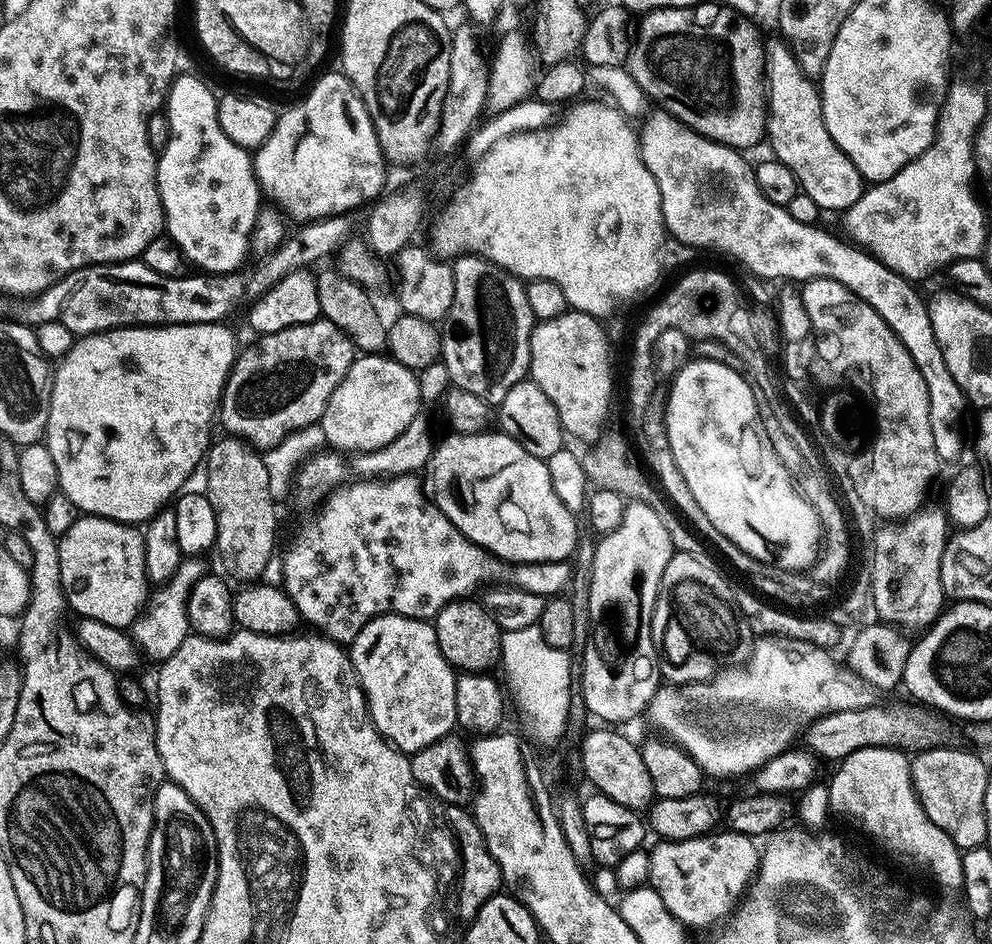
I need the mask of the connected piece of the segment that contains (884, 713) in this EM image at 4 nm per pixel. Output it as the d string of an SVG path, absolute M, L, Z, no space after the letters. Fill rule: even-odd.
M877 702L862 710L842 710L829 716L823 716L821 720L815 720L809 726L806 733L806 741L808 740L809 744L807 747L817 757L823 758L825 756L826 759L832 760L831 762L839 762L850 754L854 754L854 750L862 750L863 748L899 748L901 750L912 748L911 751L917 753L923 752L925 748L942 748L955 741L952 739L955 738L956 732L947 724L949 721L943 715L937 714L919 703L907 703L883 704L883 702Z

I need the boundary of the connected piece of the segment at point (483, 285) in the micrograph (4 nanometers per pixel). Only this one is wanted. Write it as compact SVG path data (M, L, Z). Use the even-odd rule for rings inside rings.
M457 256L451 261L454 270L454 302L450 306L440 338L440 355L455 387L478 394L490 406L498 406L506 398L506 390L529 375L530 338L534 317L526 302L525 281L513 276L481 256Z

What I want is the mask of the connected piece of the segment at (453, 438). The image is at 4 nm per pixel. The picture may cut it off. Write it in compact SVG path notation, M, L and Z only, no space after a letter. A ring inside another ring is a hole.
M485 430L465 436L448 434L441 444L439 441L435 445L428 459L426 484L431 499L444 511L446 518L450 518L450 522L454 522L454 526L458 526L458 530L470 538L470 542L494 553L502 561L513 565L567 561L568 555L576 548L577 517L566 510L566 506L562 506L562 498L554 494L547 463L534 458L534 454L526 454L526 450L522 450L514 438L502 431Z

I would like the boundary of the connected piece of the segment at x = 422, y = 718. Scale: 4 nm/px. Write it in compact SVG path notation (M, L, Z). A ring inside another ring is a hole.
M376 616L354 638L350 645L352 665L356 677L368 699L368 712L377 730L389 744L402 753L413 754L438 742L457 727L456 722L456 677L447 658L438 646L435 623L415 620L409 616Z

